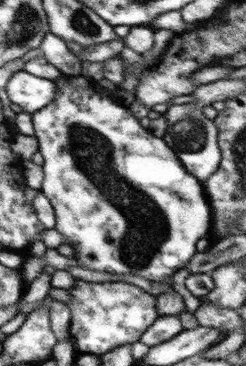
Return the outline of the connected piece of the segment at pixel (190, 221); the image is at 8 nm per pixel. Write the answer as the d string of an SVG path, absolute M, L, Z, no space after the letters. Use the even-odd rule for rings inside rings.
M66 76L58 77L53 81L57 84L58 89L54 100L48 106L31 115L35 137L39 142L38 152L44 158L41 191L44 193L44 196L49 198L53 206L57 222L55 229L66 237L67 244L71 245L74 251L76 251L76 255L78 255L75 257L75 260L84 269L106 272L112 275L140 276L140 278L153 282L166 280L177 271L184 270L192 256L197 254L197 242L200 239L210 237L213 214L207 199L208 196L204 194L203 183L185 169L178 155L166 144L163 138L154 136L148 128L142 127L139 119L132 115L132 111L113 98L112 95L104 97L95 90L94 85L77 88L77 85L73 84L73 78Z

